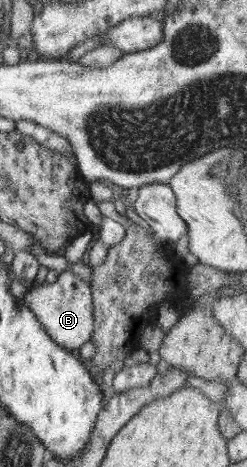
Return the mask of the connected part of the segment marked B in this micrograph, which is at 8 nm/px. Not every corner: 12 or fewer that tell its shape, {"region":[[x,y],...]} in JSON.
{"region":[[64,270],[16,301],[60,347],[89,341],[87,278]]}

